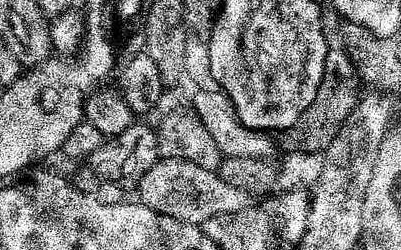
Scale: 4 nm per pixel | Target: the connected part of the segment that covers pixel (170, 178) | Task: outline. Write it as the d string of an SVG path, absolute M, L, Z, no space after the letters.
M159 159L137 182L136 190L141 204L152 211L164 215L168 219L176 219L181 225L205 227L212 219L244 213L248 208L245 193L236 191L236 187L228 187L224 179L220 179L212 168L205 169L191 159Z

